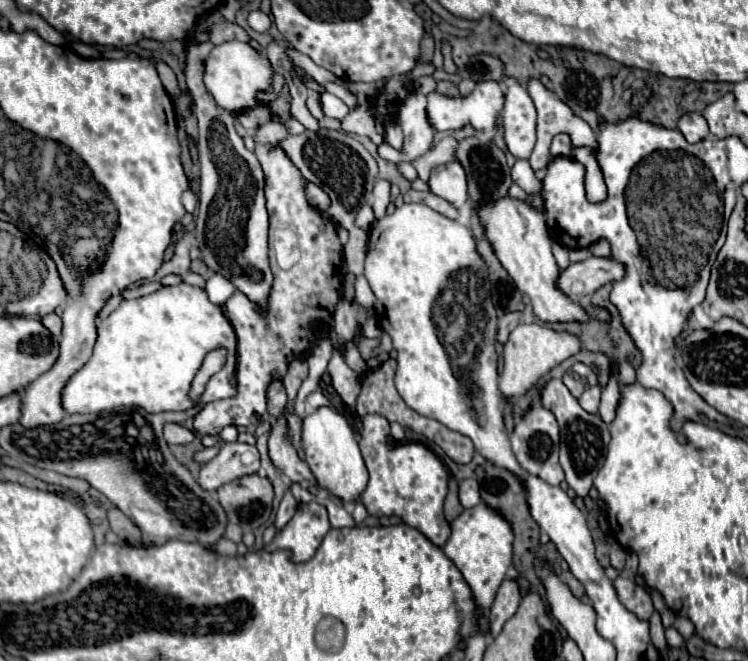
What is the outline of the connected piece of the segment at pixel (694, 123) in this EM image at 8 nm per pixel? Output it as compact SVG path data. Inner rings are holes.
M689 112L689 114L683 114L679 118L679 124L677 128L681 130L681 134L687 138L687 142L695 144L699 140L705 140L711 132L709 132L709 126L707 126L707 120L697 114L697 112Z

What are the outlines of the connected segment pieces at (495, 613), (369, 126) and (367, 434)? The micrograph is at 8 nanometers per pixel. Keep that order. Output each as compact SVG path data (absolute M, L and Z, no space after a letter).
M505 578L503 584L497 590L495 602L489 610L489 628L491 628L491 638L495 638L503 624L517 612L521 602L521 594L519 594L519 584L515 578Z
M363 104L357 110L351 110L341 120L341 130L351 132L351 134L369 136L375 144L383 142L383 138L375 130L375 108L373 108L373 104Z
M379 414L363 416L359 438L361 454L369 470L369 484L359 496L371 516L399 516L405 524L421 530L435 546L443 548L451 528L443 516L443 500L447 496L449 472L441 458L419 442L395 442L389 434L389 422Z

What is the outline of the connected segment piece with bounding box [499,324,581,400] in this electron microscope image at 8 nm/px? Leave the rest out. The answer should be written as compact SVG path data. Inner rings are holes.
M519 324L509 340L505 342L505 350L503 350L503 372L499 378L499 390L501 396L505 400L523 396L525 392L533 390L539 382L541 376L545 376L551 368L559 366L563 360L575 356L579 352L579 342L575 336L571 334L561 334L561 332L553 332L547 330L539 324Z

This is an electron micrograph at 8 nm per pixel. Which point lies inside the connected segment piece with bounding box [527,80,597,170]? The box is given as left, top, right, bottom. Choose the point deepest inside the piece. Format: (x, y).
(553, 116)

